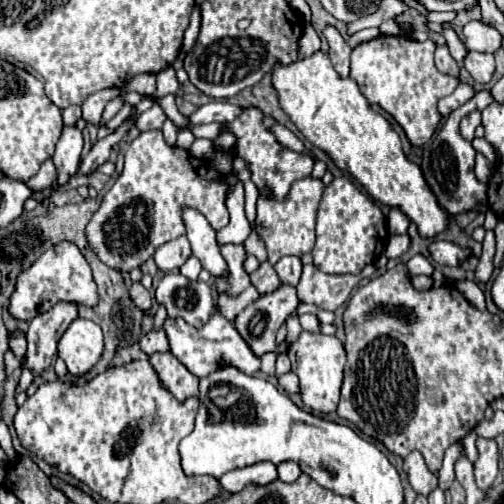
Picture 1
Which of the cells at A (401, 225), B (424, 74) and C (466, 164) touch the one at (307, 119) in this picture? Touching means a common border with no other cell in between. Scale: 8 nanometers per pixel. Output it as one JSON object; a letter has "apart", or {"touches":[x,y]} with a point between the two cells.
{"A":{"touches":[403,212]},"B":{"touches":[360,90]},"C":{"touches":[432,192]}}

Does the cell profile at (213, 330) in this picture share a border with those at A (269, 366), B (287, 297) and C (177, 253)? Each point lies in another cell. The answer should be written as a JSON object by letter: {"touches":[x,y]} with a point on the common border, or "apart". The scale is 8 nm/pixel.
{"A":{"touches":[260,365]},"B":{"touches":[245,341]},"C":"apart"}

